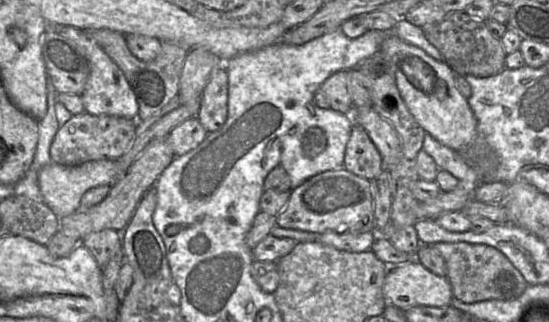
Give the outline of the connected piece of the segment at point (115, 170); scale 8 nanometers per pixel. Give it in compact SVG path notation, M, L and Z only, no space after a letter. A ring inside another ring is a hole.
M118 160L88 161L76 166L64 166L54 162L44 166L38 173L38 185L43 202L59 217L73 214L81 208L81 198L89 189L114 184L121 177Z

